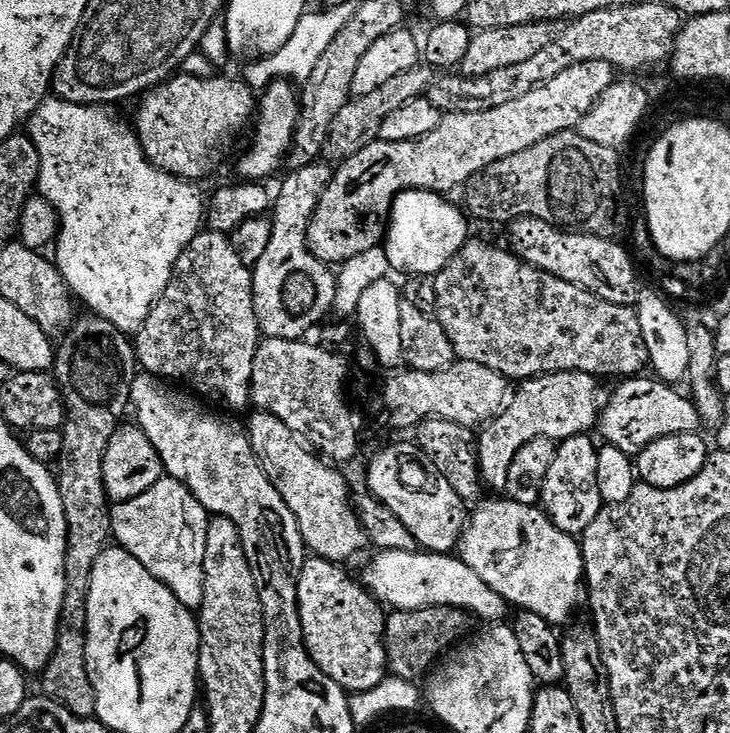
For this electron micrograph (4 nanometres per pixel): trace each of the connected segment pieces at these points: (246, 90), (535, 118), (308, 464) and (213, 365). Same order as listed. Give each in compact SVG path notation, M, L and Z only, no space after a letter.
M187 74L173 75L167 82L149 88L139 97L140 109L136 112L135 131L138 133L140 149L144 158L159 172L169 172L179 180L197 182L204 180L211 172L216 172L224 164L224 159L232 152L236 139L244 127L249 127L254 116L254 92L243 82L216 80Z
M604 61L582 62L562 70L556 77L537 85L514 102L480 113L449 112L437 128L417 140L386 142L375 139L341 163L335 169L337 172L333 174L332 181L323 185L311 209L312 221L308 224L306 248L324 266L341 266L355 255L375 249L378 242L375 234L368 232L368 219L379 208L387 209L398 193L428 191L448 194L451 188L459 189L486 166L573 129L613 82L611 64Z
M259 410L253 413L246 423L248 441L266 478L274 490L278 490L282 502L286 502L290 514L294 514L305 549L322 560L345 562L358 555L364 547L369 547L368 532L356 515L350 492L348 496L348 484L342 473L335 472L340 470L331 463L328 465L316 460L315 454L307 452L277 416Z
M212 231L216 232L197 234L176 260L168 285L152 303L146 322L135 333L136 364L152 376L183 386L209 405L221 404L232 412L240 412L250 404L251 362L257 346L255 339L248 340L248 323L251 325L254 320L250 307L252 278L238 258L231 239L223 231Z

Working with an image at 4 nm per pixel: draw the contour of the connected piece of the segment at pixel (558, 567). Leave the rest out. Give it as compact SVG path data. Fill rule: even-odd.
M507 498L481 499L475 505L476 513L469 515L466 527L458 543L458 556L498 593L513 609L533 612L538 618L546 618L554 626L567 625L573 619L572 611L582 600L584 584L584 555L580 552L580 541L554 526L554 522L543 507L534 504L519 504Z

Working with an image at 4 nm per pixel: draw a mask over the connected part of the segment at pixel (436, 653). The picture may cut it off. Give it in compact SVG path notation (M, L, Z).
M461 608L393 611L384 621L384 649L388 655L389 673L398 679L419 681L420 675L423 677L445 652L469 635L468 623L470 617Z

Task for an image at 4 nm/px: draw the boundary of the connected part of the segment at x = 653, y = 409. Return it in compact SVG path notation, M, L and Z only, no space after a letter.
M628 378L616 388L612 397L607 397L598 421L598 432L605 436L607 443L616 447L622 454L635 458L642 449L650 446L658 438L674 434L699 433L702 428L700 416L693 404L673 385L664 383L659 378Z

